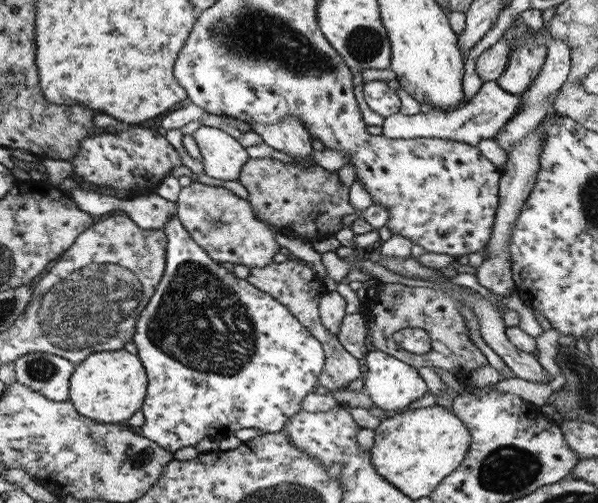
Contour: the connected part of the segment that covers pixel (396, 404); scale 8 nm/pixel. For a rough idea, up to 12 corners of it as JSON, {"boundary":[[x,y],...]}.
{"boundary":[[370,350],[363,390],[380,410],[400,410],[428,392],[408,364]]}

